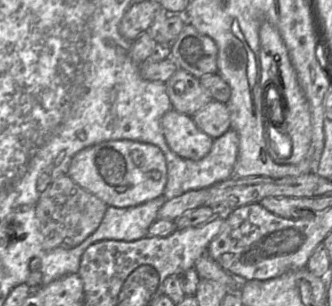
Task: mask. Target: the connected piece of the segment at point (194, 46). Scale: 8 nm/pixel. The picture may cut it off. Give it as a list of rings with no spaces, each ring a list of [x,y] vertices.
[[[186,22],[177,39],[170,44],[171,58],[178,68],[185,70],[197,79],[203,76],[218,74],[216,43],[208,36],[199,33],[196,28]]]

